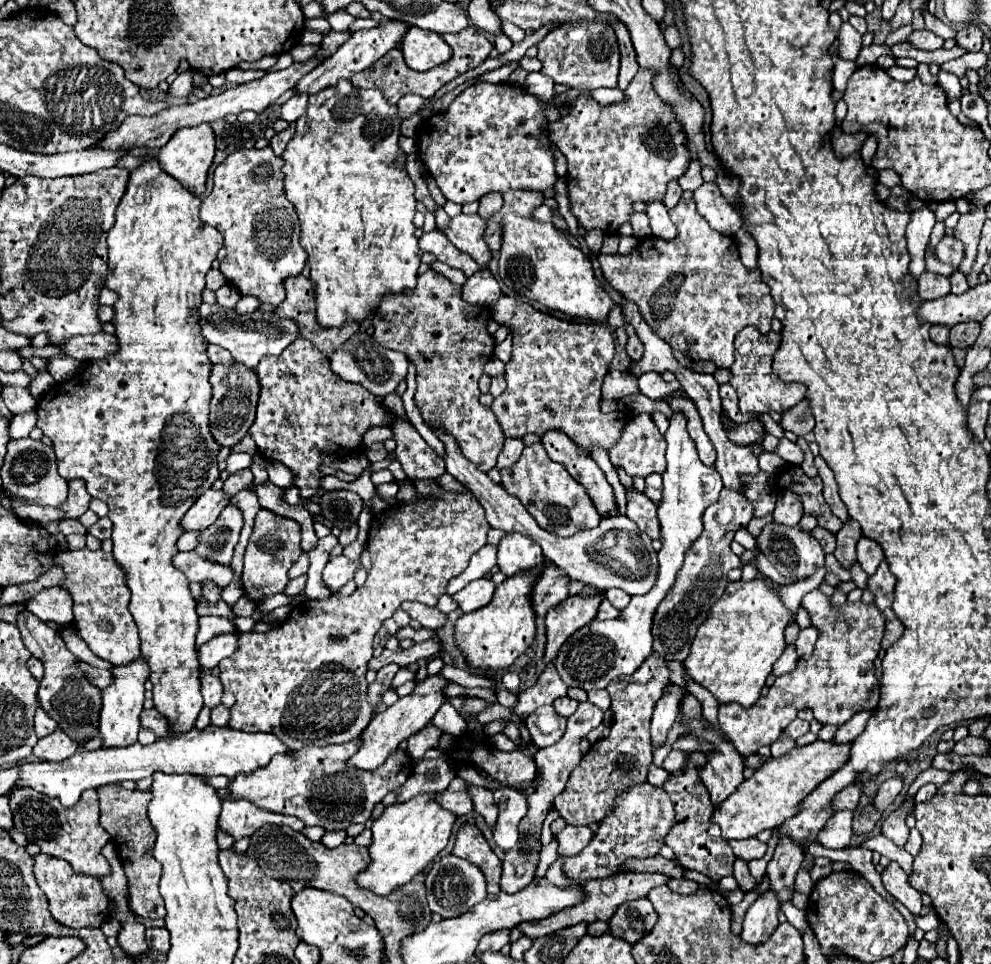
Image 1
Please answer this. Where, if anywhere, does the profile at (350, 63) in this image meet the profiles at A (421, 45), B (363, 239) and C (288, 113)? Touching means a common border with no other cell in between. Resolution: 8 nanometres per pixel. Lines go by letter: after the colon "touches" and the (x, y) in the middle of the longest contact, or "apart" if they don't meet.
A: touches (403, 36)
B: touches (330, 86)
C: touches (303, 92)

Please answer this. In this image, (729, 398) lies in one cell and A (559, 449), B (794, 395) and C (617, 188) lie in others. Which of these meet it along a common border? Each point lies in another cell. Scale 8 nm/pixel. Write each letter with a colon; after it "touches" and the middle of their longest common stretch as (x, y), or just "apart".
A: apart
B: touches (738, 401)
C: apart

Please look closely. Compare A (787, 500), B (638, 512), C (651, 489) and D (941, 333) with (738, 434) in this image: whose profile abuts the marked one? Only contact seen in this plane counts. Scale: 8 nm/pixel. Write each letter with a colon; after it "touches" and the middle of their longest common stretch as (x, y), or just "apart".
A: apart
B: apart
C: apart
D: apart

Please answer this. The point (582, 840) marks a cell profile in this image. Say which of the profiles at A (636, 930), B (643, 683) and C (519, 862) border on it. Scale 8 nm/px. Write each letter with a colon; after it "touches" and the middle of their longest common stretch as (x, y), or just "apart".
A: apart
B: touches (577, 825)
C: apart

